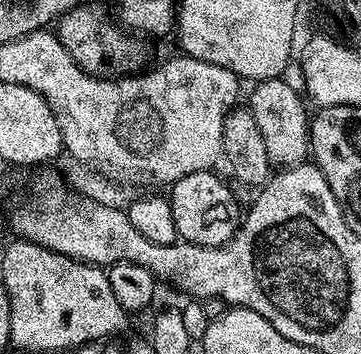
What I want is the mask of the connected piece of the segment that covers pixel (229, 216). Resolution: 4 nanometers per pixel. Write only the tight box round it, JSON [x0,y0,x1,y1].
[168,169,240,248]

